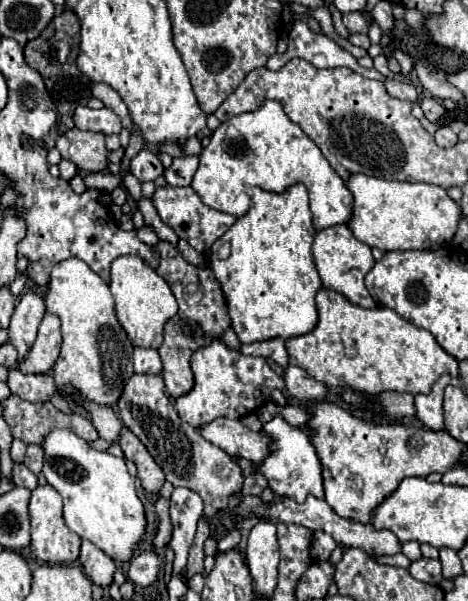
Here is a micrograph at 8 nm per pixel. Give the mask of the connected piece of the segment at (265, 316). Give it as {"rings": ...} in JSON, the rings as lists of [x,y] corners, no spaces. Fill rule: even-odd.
{"rings":[[[297,183],[285,193],[269,193],[259,187],[253,187],[253,205],[249,213],[237,219],[225,235],[221,235],[211,247],[211,269],[217,269],[217,281],[227,299],[227,309],[231,317],[231,329],[237,333],[241,343],[255,343],[275,337],[299,337],[309,333],[317,325],[315,295],[321,289],[321,279],[317,275],[311,245],[315,239],[313,215],[309,211],[309,197],[305,185]],[[229,243],[231,253],[227,259],[217,259],[217,249]]]}

